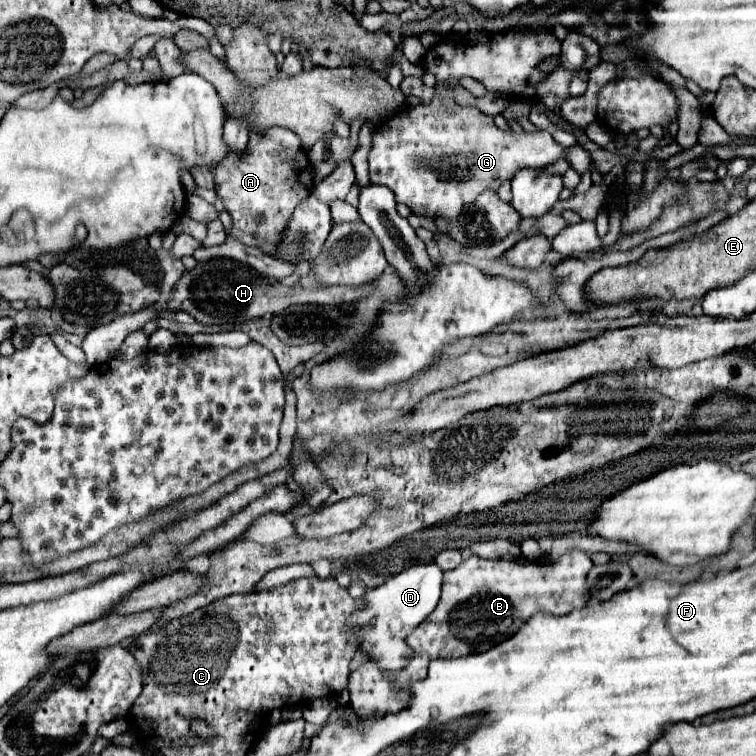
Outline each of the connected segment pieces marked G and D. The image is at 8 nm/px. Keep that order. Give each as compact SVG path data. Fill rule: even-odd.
M435 97L431 105L405 107L381 123L381 127L373 133L373 145L369 151L369 175L371 183L387 185L395 193L397 203L405 203L411 209L411 213L437 221L439 217L457 219L463 207L475 203L477 195L481 195L487 189L497 191L499 185L507 179L513 179L513 175L519 169L547 167L555 163L559 157L565 157L565 147L553 141L553 137L547 131L541 129L535 133L505 131L495 125L493 117L483 115L479 109L473 107L445 109L441 99Z
M437 563L411 565L399 575L391 575L379 587L369 589L365 593L365 607L347 619L349 637L353 637L359 645L359 651L369 659L375 659L379 667L387 671L403 669L411 657L411 647L405 643L405 637L437 607L441 583L443 571L437 567Z

